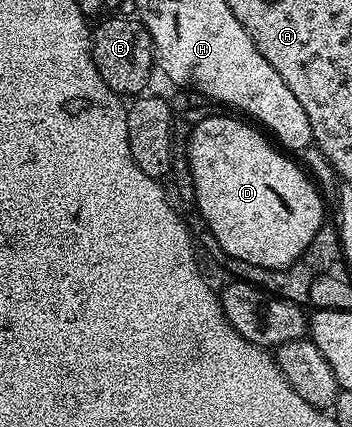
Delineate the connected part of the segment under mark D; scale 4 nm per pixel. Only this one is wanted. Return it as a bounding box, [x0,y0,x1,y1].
[186,113,325,271]

